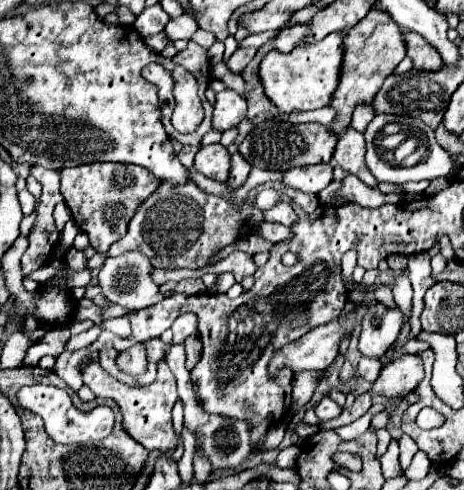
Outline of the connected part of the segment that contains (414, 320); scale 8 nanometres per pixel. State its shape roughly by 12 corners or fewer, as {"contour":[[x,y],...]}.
{"contour":[[412,254],[408,274],[414,288],[409,340],[421,331],[420,312],[430,276],[430,254]]}

